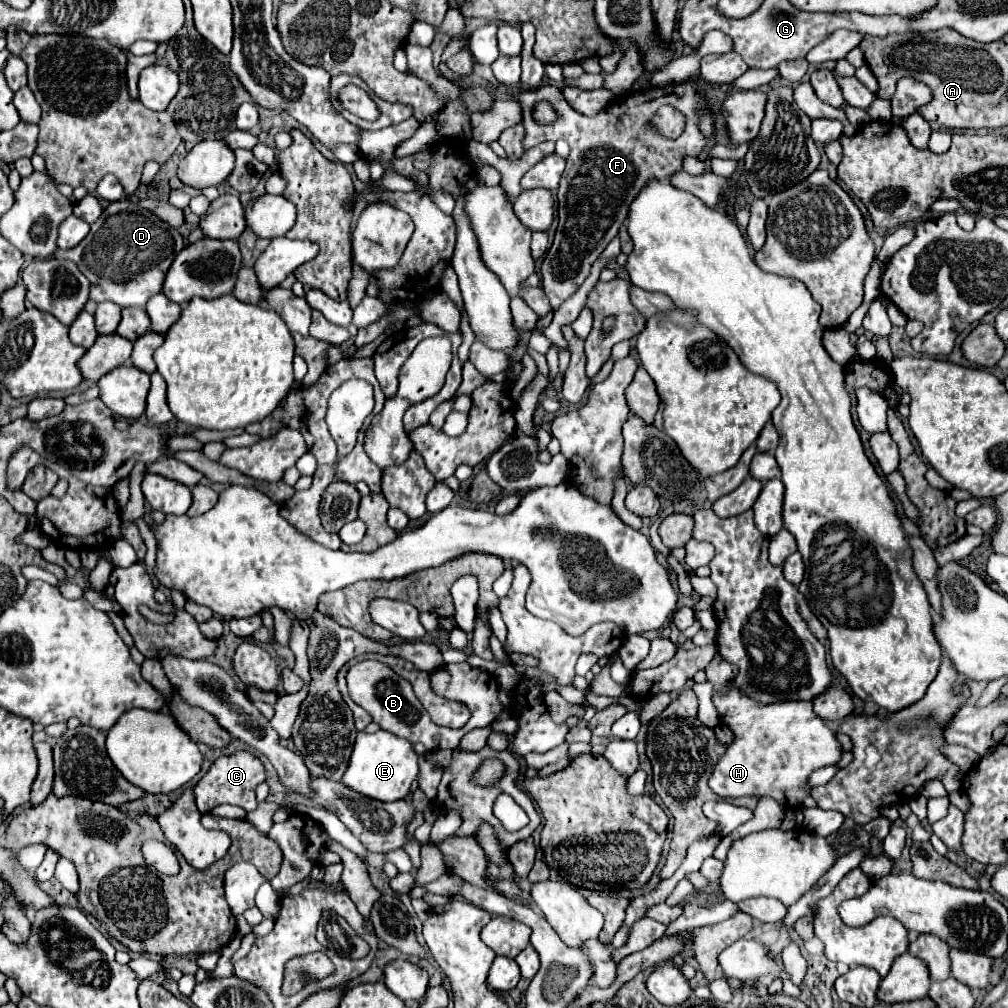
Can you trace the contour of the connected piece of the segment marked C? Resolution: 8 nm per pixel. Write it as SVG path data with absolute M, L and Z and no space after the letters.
M236 751L232 755L222 755L212 763L208 773L196 783L196 787L194 787L196 805L198 805L200 813L208 813L212 807L222 805L222 803L238 805L246 813L250 813L258 807L254 791L264 781L266 781L266 769L264 769L260 757L256 757L252 751Z

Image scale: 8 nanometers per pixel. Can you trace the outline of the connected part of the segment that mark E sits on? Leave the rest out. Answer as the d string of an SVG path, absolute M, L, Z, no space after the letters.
M360 731L342 783L360 795L388 803L404 799L410 793L410 785L416 773L418 773L418 755L414 753L410 741L400 739L388 731L376 731L376 733Z

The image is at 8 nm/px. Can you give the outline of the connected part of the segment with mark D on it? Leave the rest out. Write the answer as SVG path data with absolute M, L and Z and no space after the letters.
M120 199L102 211L102 217L92 223L84 241L68 251L58 249L54 257L70 259L78 265L92 283L90 299L96 303L112 301L120 307L146 307L146 301L162 291L164 275L182 247L184 239L178 229L172 229L168 223L130 199Z

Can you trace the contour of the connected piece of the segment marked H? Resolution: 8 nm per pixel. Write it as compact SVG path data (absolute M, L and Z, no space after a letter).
M734 687L728 693L714 689L712 703L720 713L722 725L732 729L734 741L718 759L708 787L720 797L770 797L784 809L802 807L804 797L810 795L810 775L816 769L836 765L842 755L842 745L824 721L812 711L812 701L778 701L760 703L746 697L742 689Z

